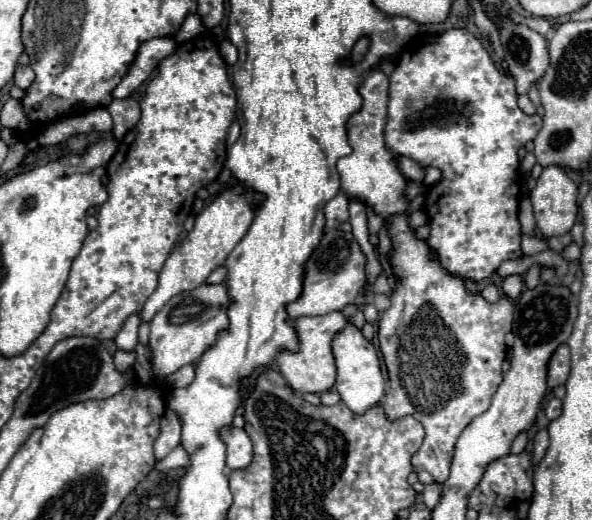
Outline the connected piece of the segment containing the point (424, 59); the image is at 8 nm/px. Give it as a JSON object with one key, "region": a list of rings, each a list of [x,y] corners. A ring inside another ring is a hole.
{"region":[[[451,28],[445,30],[443,34],[439,34],[437,38],[433,38],[427,44],[411,44],[405,48],[405,52],[399,58],[397,68],[393,70],[393,74],[389,76],[389,104],[387,104],[387,126],[385,126],[385,144],[391,152],[407,156],[411,160],[415,160],[419,166],[435,166],[441,170],[443,178],[429,190],[429,196],[425,200],[425,210],[427,210],[427,218],[429,218],[429,238],[427,238],[427,246],[431,248],[431,252],[437,256],[437,260],[441,262],[441,266],[453,274],[459,276],[463,280],[473,280],[473,282],[481,282],[491,278],[497,268],[501,266],[501,262],[509,260],[509,258],[521,258],[521,224],[519,224],[519,148],[523,148],[527,142],[531,142],[537,132],[541,130],[543,120],[539,114],[525,114],[519,104],[517,104],[517,90],[515,90],[515,78],[501,74],[497,70],[497,66],[493,64],[489,52],[485,50],[485,46],[481,44],[481,40],[477,40],[471,32],[467,32],[465,28]]]}

